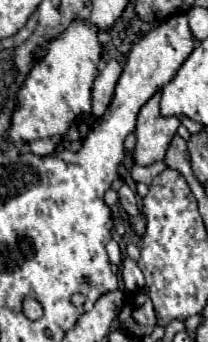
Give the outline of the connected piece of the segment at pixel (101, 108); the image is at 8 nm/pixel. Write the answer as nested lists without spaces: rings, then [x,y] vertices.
[[[112,59],[96,75],[94,85],[92,85],[92,115],[94,117],[102,117],[104,111],[106,111],[106,107],[110,105],[112,95],[114,95],[114,87],[116,87],[116,81],[120,79],[120,73],[122,73],[120,63]]]

